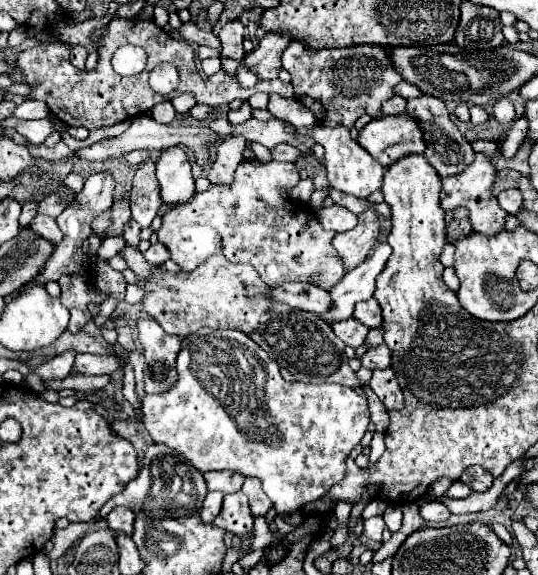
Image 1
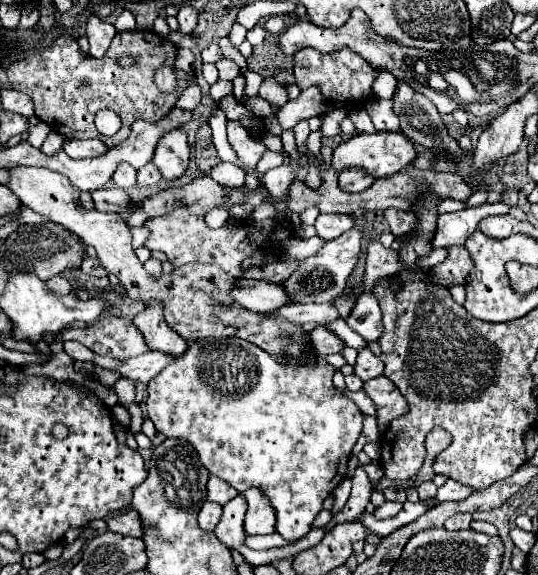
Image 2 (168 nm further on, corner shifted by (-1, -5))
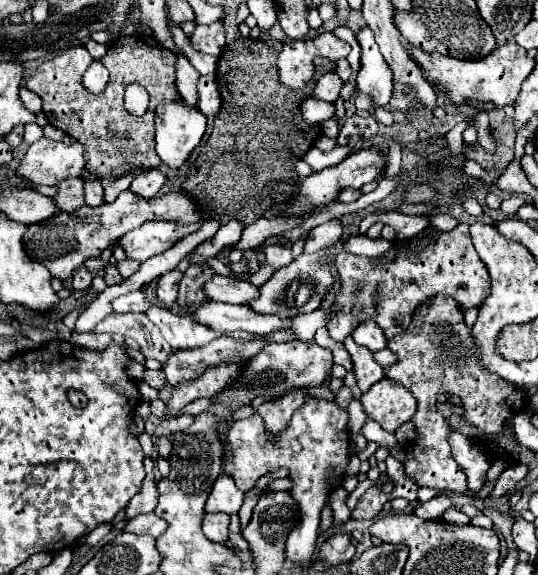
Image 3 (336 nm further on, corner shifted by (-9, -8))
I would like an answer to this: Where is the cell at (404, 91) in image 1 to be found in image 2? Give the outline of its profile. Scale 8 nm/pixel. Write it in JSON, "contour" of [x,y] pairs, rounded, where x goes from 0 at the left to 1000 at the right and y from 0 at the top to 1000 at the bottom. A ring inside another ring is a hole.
{"contour":[[[695,120],[699,134],[691,144],[691,158],[695,165],[703,165],[706,172],[725,172],[732,165],[732,151],[736,151],[736,134],[717,123],[717,120]]]}

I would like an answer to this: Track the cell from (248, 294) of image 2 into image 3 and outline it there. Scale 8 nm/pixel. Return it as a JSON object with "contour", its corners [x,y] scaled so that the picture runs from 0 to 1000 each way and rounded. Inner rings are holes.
{"contour":[[[401,477],[390,490],[379,494],[379,511],[390,522],[424,529],[465,529],[472,518],[480,518],[480,504],[483,501],[465,494],[461,487],[409,477]]]}

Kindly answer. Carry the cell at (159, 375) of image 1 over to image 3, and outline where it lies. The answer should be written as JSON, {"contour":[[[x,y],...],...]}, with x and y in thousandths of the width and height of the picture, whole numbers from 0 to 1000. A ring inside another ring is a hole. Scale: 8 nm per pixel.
{"contour":[[[316,470],[312,477],[297,480],[297,490],[294,490],[294,518],[297,518],[305,539],[316,539],[316,532],[323,532],[335,483],[338,483],[338,473],[335,470]]]}

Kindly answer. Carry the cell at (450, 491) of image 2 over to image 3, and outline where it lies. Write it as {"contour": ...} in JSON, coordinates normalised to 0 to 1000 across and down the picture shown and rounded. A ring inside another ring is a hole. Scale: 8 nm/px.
{"contour":[[[810,863],[810,866],[803,866],[799,873],[788,873],[788,877],[781,877],[781,883],[777,887],[770,887],[770,894],[777,897],[777,901],[784,901],[784,904],[814,904],[818,897],[822,897],[822,890],[825,887],[833,887],[836,880],[844,880],[840,877],[840,870],[833,866],[833,863]]]}

